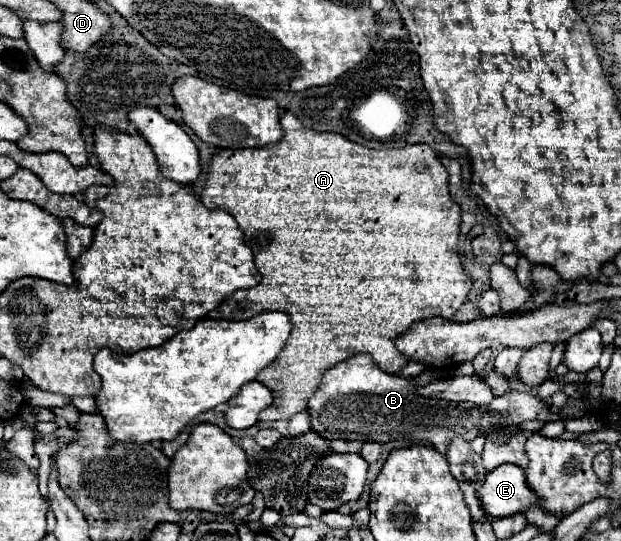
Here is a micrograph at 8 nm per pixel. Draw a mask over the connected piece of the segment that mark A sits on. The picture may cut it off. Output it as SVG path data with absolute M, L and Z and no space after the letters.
M290 111L280 117L280 125L284 129L284 137L276 145L264 145L256 149L222 149L216 155L212 155L208 165L208 177L204 181L204 191L200 193L200 201L208 209L222 209L230 213L244 233L244 243L254 253L254 263L258 273L262 275L262 281L248 291L234 291L228 295L214 311L208 313L210 319L226 319L226 321L246 321L254 315L260 315L264 311L282 311L290 317L294 325L294 333L290 333L286 347L278 353L276 361L270 363L266 369L262 369L256 377L258 383L266 385L274 393L274 403L266 407L258 421L278 421L278 419L290 419L292 415L306 409L306 403L310 395L318 389L318 383L328 367L334 367L336 363L348 359L350 355L368 353L374 363L386 371L396 373L406 365L406 359L394 351L394 339L410 327L410 323L426 317L444 317L452 319L458 307L466 301L468 291L472 289L470 277L466 277L462 269L462 261L456 253L456 243L460 239L460 207L450 199L448 195L448 173L434 155L434 149L430 145L408 145L408 147L390 147L390 149L368 149L358 143L348 141L346 137L338 133L318 133L308 127L304 127Z

